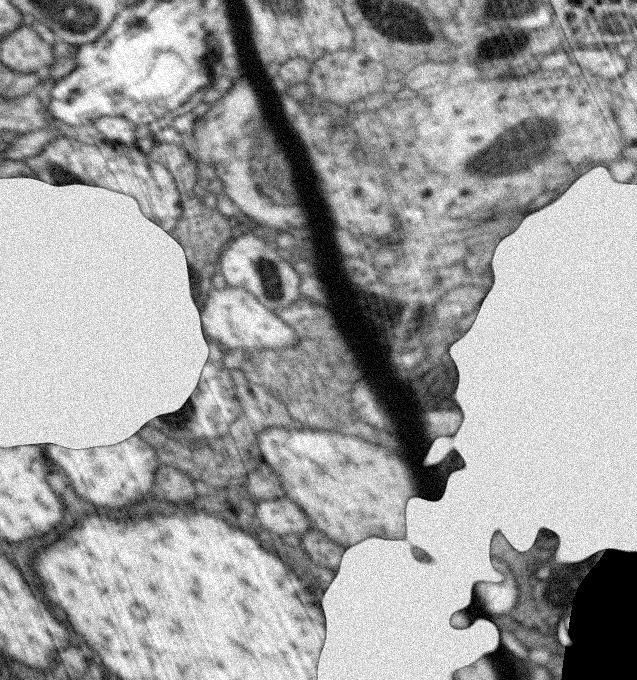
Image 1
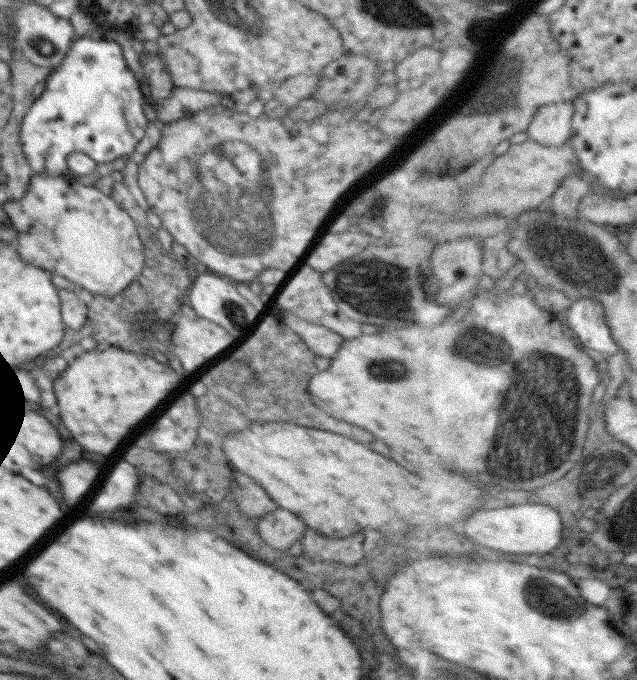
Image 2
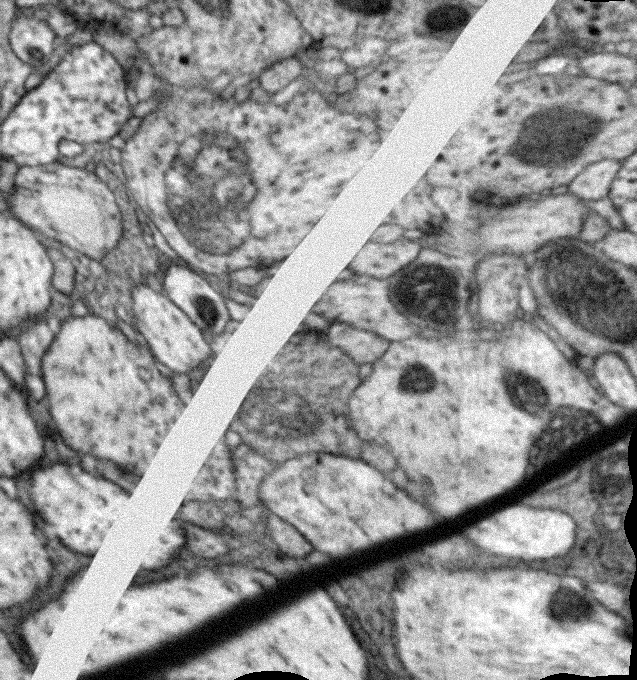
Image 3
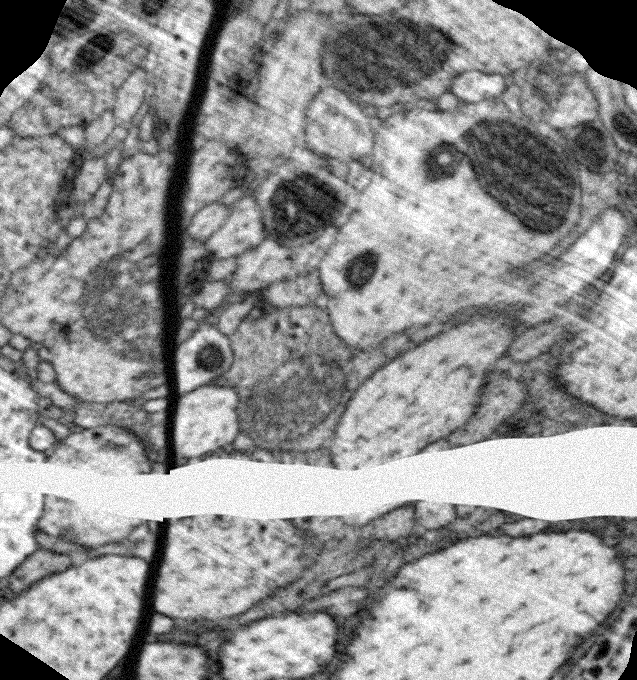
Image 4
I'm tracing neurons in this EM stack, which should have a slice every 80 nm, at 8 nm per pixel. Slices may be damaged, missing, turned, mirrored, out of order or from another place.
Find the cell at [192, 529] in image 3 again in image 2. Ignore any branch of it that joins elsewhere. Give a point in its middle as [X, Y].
[161, 498]

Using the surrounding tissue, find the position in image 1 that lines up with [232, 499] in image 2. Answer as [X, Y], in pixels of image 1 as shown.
[239, 479]

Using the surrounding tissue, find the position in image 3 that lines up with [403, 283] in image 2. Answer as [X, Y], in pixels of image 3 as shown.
[454, 289]

